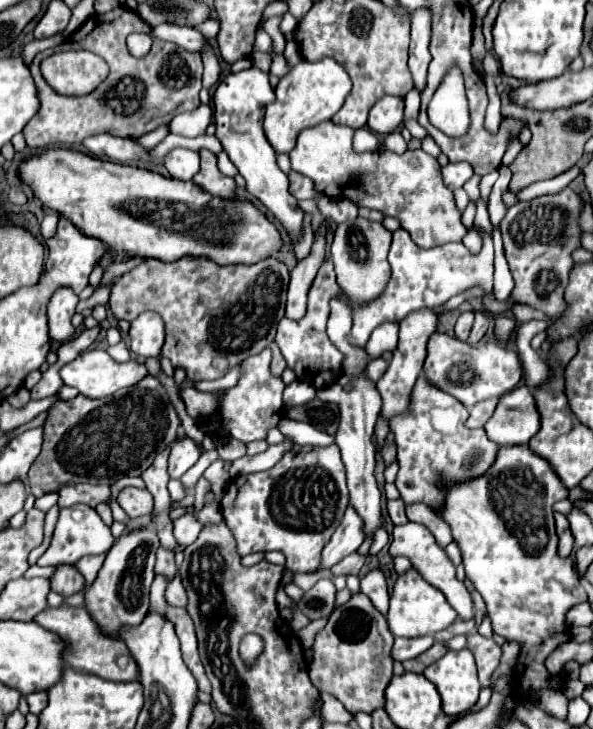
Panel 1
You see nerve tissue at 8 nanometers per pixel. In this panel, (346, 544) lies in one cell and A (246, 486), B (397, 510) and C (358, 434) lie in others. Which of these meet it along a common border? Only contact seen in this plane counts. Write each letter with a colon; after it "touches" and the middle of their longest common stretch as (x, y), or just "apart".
A: touches (330, 538)
B: apart
C: touches (360, 519)

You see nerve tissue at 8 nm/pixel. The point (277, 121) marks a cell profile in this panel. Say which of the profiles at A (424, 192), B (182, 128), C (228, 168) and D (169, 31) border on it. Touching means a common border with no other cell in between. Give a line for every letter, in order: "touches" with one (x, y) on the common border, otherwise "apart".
A: touches (305, 129)
B: apart
C: apart
D: apart

